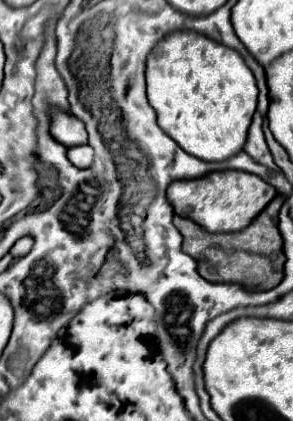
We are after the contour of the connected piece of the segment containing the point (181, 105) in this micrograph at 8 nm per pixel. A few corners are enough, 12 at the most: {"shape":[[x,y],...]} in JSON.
{"shape":[[195,32],[147,58],[157,124],[187,154],[243,150],[257,84]]}

